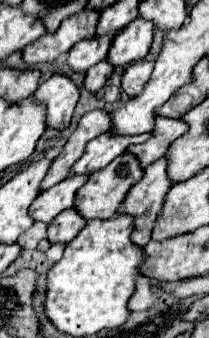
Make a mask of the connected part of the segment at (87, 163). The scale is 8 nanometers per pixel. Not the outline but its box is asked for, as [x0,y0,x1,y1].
[72,132,150,174]

